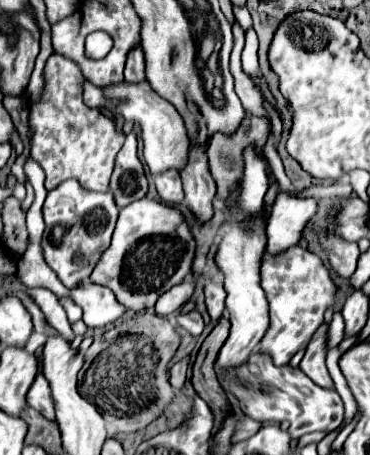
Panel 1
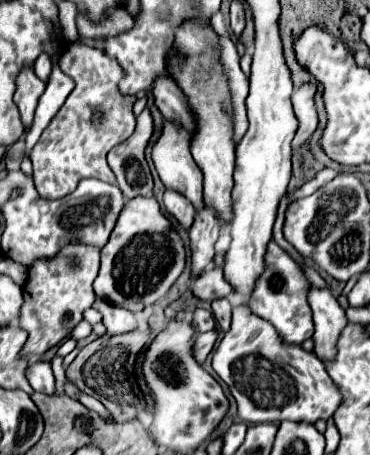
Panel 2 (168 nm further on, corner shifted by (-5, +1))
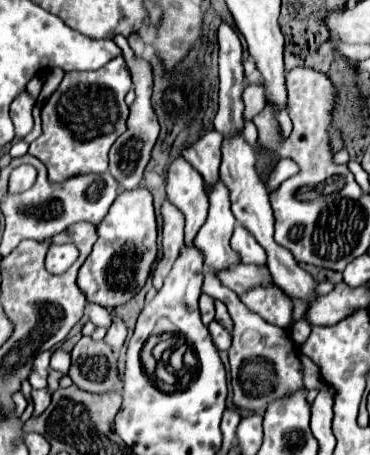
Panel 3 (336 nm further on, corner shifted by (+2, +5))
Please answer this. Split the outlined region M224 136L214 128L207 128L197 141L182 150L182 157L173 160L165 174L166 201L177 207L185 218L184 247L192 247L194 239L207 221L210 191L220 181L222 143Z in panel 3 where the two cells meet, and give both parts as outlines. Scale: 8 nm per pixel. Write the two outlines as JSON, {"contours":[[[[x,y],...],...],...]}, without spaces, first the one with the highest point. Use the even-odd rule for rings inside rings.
{"contours":[[[[209,127],[193,145],[182,150],[183,159],[201,174],[206,195],[220,181],[223,139],[223,135]]],[[[183,157],[173,160],[165,174],[166,201],[177,207],[185,218],[184,247],[192,247],[194,239],[207,221],[209,197],[202,176]]]]}

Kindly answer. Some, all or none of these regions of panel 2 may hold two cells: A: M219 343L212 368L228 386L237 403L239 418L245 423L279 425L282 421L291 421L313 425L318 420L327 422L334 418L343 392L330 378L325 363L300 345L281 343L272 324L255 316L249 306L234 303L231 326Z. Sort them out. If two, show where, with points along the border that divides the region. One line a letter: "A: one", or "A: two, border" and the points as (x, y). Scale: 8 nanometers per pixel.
A: one

